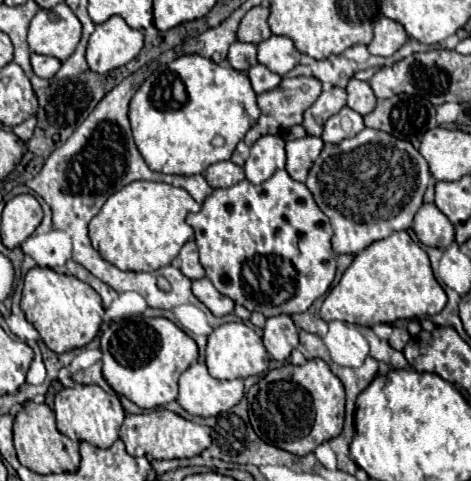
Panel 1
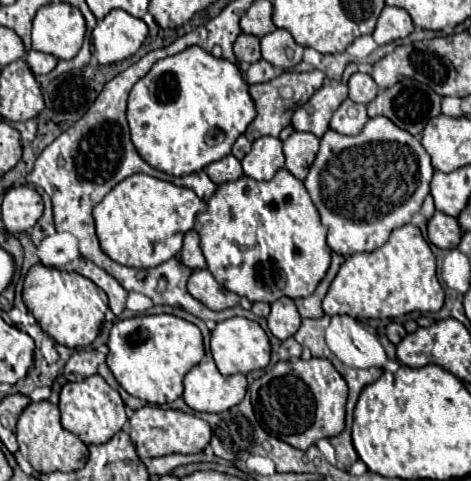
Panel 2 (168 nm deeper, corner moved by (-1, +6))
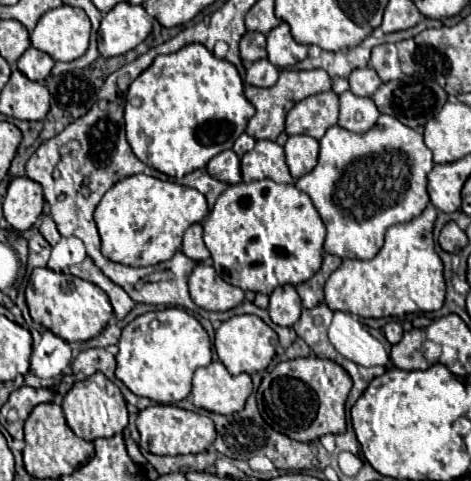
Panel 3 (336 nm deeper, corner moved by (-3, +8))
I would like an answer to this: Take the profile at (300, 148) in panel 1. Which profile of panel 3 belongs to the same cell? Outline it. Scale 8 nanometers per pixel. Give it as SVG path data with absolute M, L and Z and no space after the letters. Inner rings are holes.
M307 134L289 136L285 144L285 158L291 176L301 178L307 172L311 172L311 168L315 168L317 164L317 154L319 154L319 142L315 138Z

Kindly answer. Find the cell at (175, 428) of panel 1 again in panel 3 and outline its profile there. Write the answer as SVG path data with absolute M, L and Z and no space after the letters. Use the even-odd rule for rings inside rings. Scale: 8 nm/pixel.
M155 404L141 410L137 416L137 430L141 434L141 442L139 442L141 450L151 454L173 454L173 456L203 452L215 442L217 436L211 418L169 404Z

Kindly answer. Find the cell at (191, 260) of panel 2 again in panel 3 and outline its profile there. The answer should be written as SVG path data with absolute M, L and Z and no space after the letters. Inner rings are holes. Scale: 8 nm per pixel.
M193 224L185 236L183 236L183 254L195 262L205 262L209 260L209 250L203 244L203 226Z

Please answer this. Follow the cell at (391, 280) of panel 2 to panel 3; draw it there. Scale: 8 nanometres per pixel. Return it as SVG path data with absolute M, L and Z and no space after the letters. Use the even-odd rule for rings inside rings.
M427 204L427 208L413 220L395 224L387 230L387 238L379 254L371 260L347 258L329 276L325 284L325 302L329 308L351 312L361 318L391 318L409 312L433 312L441 310L445 300L445 280L443 264L435 252L433 224L437 218L437 208Z

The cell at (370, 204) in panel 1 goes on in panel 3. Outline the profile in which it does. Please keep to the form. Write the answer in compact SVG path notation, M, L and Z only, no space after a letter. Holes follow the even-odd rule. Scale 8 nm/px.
M381 114L377 124L363 134L331 126L323 140L319 140L319 144L321 144L319 162L309 174L297 180L297 188L309 194L327 226L325 252L331 252L339 258L369 260L381 250L383 236L389 226L413 220L429 204L427 174L433 170L431 150L425 146L423 136L419 132L407 128L395 116L387 114Z

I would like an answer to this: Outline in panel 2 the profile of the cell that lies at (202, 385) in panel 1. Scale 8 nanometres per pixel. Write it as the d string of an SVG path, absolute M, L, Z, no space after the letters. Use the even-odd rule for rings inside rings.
M211 358L201 360L185 376L183 400L195 412L225 412L239 404L247 392L243 374L223 376Z

